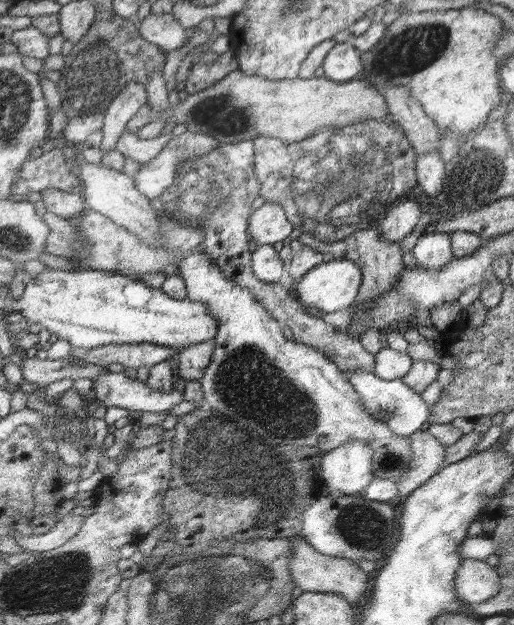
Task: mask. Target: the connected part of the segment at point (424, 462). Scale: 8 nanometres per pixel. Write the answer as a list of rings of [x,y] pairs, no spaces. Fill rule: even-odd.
[[[428,431],[412,433],[409,437],[414,460],[408,472],[396,481],[399,497],[404,501],[412,491],[427,483],[444,466],[445,445]]]

